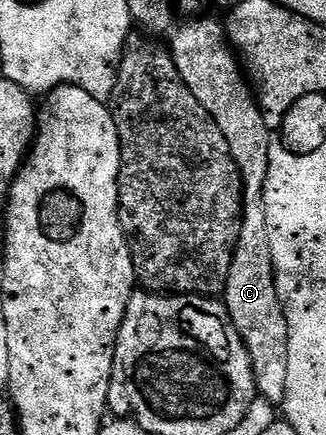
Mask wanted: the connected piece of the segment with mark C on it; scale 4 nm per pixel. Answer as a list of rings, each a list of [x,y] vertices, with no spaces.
[[[185,18],[181,25],[170,34],[167,47],[172,56],[183,82],[199,98],[203,110],[215,118],[219,130],[223,130],[223,138],[227,138],[227,146],[231,146],[231,155],[241,171],[241,186],[245,190],[245,203],[241,217],[241,229],[237,245],[233,251],[233,261],[229,270],[229,277],[225,283],[223,303],[231,314],[231,322],[235,330],[243,338],[247,346],[247,354],[251,358],[251,366],[255,374],[255,382],[260,399],[269,400],[274,406],[280,405],[287,394],[287,318],[283,314],[283,306],[279,302],[279,294],[273,277],[273,263],[271,262],[271,246],[267,238],[267,214],[265,213],[265,183],[267,182],[267,166],[269,165],[269,145],[271,143],[270,125],[266,124],[265,116],[261,113],[260,103],[251,91],[250,81],[235,55],[227,39],[227,28],[217,20],[201,20],[205,18]]]

